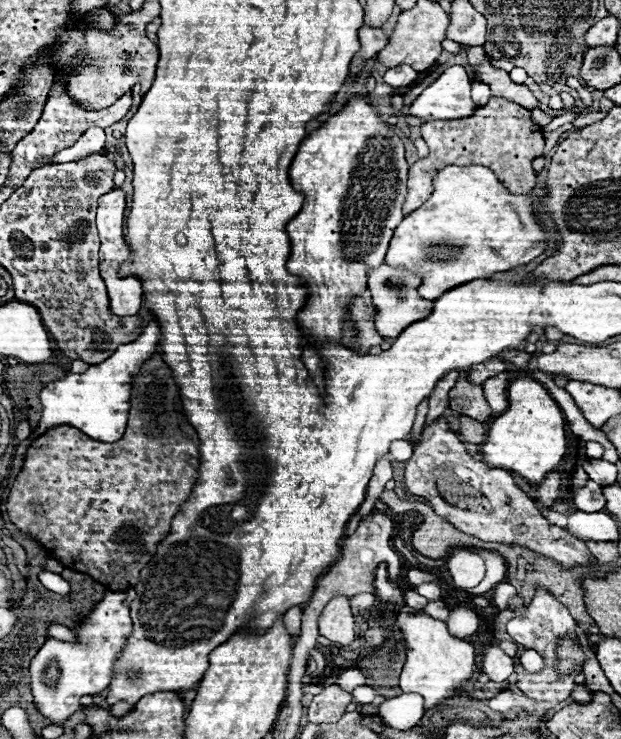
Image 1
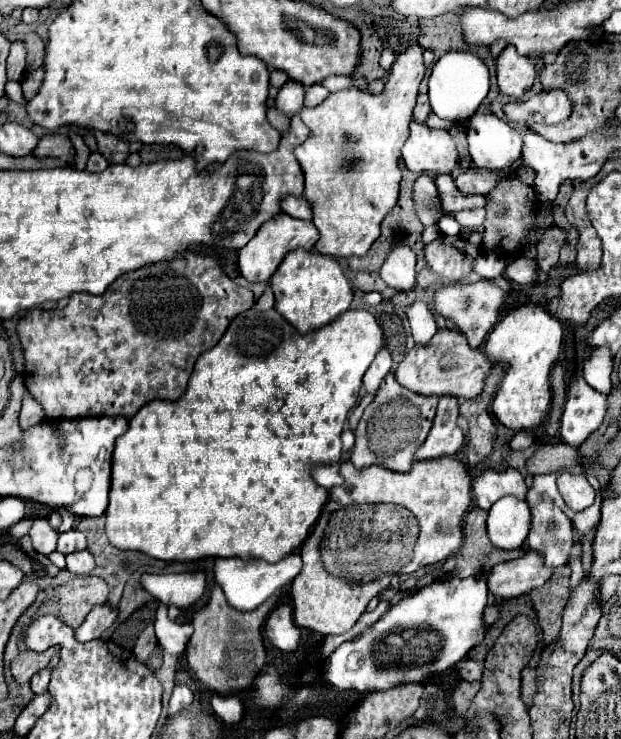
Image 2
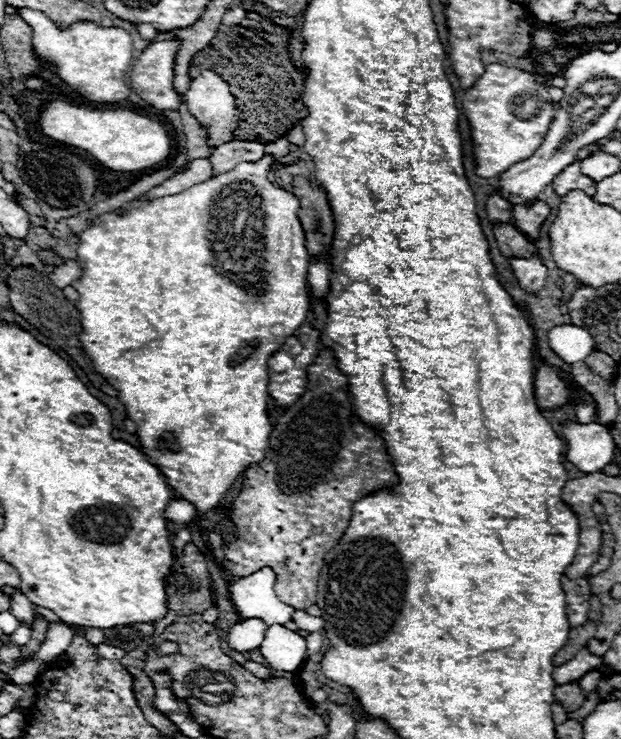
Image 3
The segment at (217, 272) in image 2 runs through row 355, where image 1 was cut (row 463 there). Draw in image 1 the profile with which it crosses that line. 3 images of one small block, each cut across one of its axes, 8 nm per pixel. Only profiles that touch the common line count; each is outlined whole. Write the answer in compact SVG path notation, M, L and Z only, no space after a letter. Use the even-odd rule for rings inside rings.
M154 352L138 370L138 374L132 380L132 396L130 396L130 410L128 410L128 428L122 436L122 440L106 444L106 442L96 442L90 436L86 436L84 432L80 432L74 426L56 426L46 430L42 436L38 436L32 446L28 448L24 466L20 470L20 474L16 476L12 488L10 488L10 496L8 496L8 516L12 520L12 524L22 530L24 534L30 534L46 552L48 556L56 558L60 564L64 564L64 568L70 568L74 572L84 572L88 576L92 576L96 582L104 584L108 590L130 590L138 584L140 578L140 570L144 568L146 562L150 562L152 554L156 554L156 546L162 542L164 536L168 536L170 532L170 522L174 520L174 516L180 512L180 506L184 502L190 500L192 496L192 488L198 480L198 468L200 468L200 440L198 434L194 430L194 426L188 422L184 410L182 410L182 398L180 398L180 388L172 376L172 370L166 366L164 358L160 352Z

